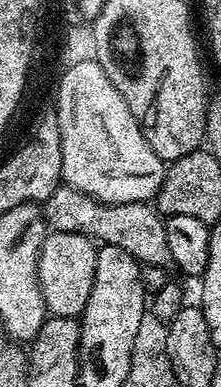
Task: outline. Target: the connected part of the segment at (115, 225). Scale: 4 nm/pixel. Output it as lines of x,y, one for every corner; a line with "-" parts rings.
61,185
48,197
45,204
45,222
51,231
64,231
85,235
92,241
109,247
125,249
141,265
159,266
166,268
171,263
169,241
165,241
165,219
150,202
145,203
102,203
99,199
89,197
77,189

